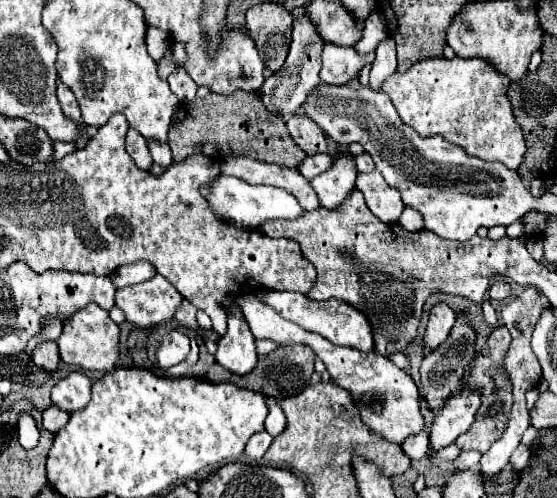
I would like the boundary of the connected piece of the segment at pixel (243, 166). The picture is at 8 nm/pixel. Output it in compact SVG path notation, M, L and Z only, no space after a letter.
M233 156L221 162L221 174L241 178L247 184L267 184L267 186L285 188L289 194L297 196L297 200L301 202L301 208L305 210L315 210L321 206L309 180L303 178L295 168Z

